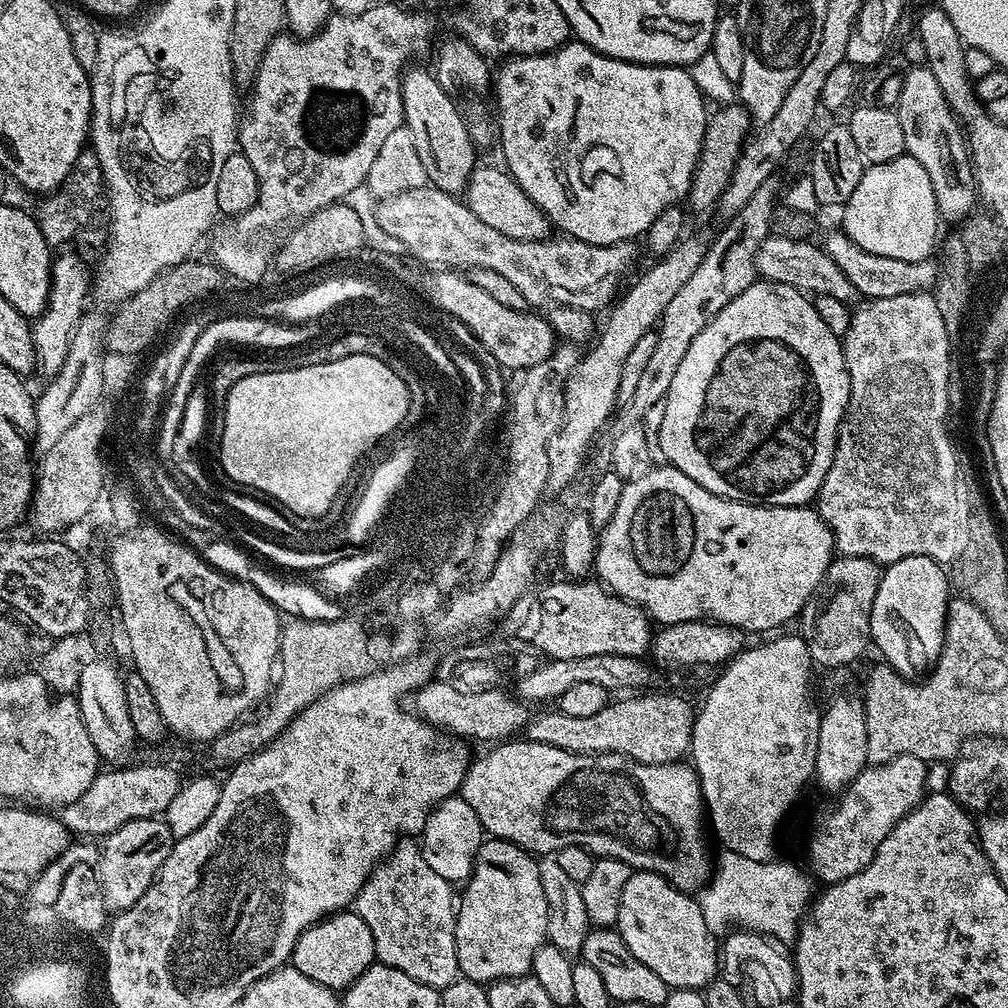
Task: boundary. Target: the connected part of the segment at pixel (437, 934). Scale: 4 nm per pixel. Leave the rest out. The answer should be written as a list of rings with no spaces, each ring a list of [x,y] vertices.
[[[404,838],[396,847],[372,869],[371,876],[362,886],[362,890],[354,901],[354,911],[370,926],[370,934],[374,934],[374,950],[376,959],[381,964],[394,970],[402,970],[402,974],[410,974],[418,982],[437,990],[450,986],[460,976],[458,966],[458,950],[456,949],[456,910],[458,896],[452,893],[453,885],[442,874],[437,874],[420,853],[419,843],[415,839]]]

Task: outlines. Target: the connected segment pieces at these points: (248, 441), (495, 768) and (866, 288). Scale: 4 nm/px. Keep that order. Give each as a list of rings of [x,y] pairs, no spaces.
[[[344,360],[333,362],[329,368],[316,368],[306,366],[305,369],[288,369],[285,372],[258,373],[252,377],[242,378],[232,385],[228,391],[227,400],[223,404],[224,433],[220,436],[220,464],[224,472],[232,476],[233,485],[251,486],[256,484],[260,492],[272,492],[273,501],[278,502],[282,509],[285,504],[298,506],[299,512],[317,512],[326,506],[326,498],[332,497],[334,486],[342,479],[343,472],[348,472],[348,463],[351,456],[356,456],[356,451],[364,448],[367,440],[372,440],[372,435],[388,432],[391,425],[396,424],[401,411],[404,411],[404,388],[396,381],[396,376],[390,375],[388,368],[384,368],[376,360]]]
[[[512,738],[507,742],[497,743],[493,748],[496,749],[486,753],[481,760],[473,759],[469,763],[468,773],[465,774],[458,793],[463,800],[470,802],[470,806],[474,806],[474,814],[478,814],[478,822],[482,822],[485,833],[489,837],[497,840],[509,840],[512,844],[517,844],[519,848],[524,848],[533,854],[555,854],[558,849],[566,846],[582,846],[586,850],[590,850],[592,855],[597,858],[606,856],[618,858],[631,866],[633,870],[657,872],[659,876],[670,881],[675,888],[689,894],[695,893],[707,885],[710,873],[714,868],[714,860],[708,857],[708,844],[704,841],[706,809],[704,807],[704,795],[700,789],[700,779],[696,777],[695,768],[684,762],[643,764],[617,752],[567,752],[566,750],[558,750],[558,746],[534,742],[527,738]]]
[[[836,230],[822,240],[822,247],[830,258],[850,278],[850,282],[856,288],[861,297],[869,301],[882,298],[894,298],[898,294],[914,294],[925,290],[932,290],[936,285],[937,261],[929,258],[918,262],[898,262],[898,258],[882,258],[882,254],[870,254],[862,250],[851,240],[843,230]]]

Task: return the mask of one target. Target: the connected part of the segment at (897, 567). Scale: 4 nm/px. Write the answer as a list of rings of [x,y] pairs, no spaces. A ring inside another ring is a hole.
[[[911,556],[910,558],[902,558],[898,562],[887,565],[880,573],[880,585],[878,586],[878,594],[874,594],[874,606],[870,610],[870,630],[872,631],[871,643],[874,648],[881,652],[883,663],[889,664],[892,669],[905,678],[915,677],[917,674],[924,674],[935,665],[936,659],[940,656],[940,651],[944,645],[944,624],[948,620],[948,601],[950,593],[948,593],[948,580],[950,584],[950,576],[937,560],[931,560],[925,556]]]

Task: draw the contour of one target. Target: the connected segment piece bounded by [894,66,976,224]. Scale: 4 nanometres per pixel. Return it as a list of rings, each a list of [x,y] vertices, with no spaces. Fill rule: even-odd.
[[[926,66],[911,67],[908,72],[903,75],[901,94],[894,110],[905,135],[905,153],[921,162],[929,175],[937,215],[943,221],[952,222],[948,224],[956,224],[973,211],[972,206],[976,203],[975,176],[972,175],[967,143],[934,74]]]

